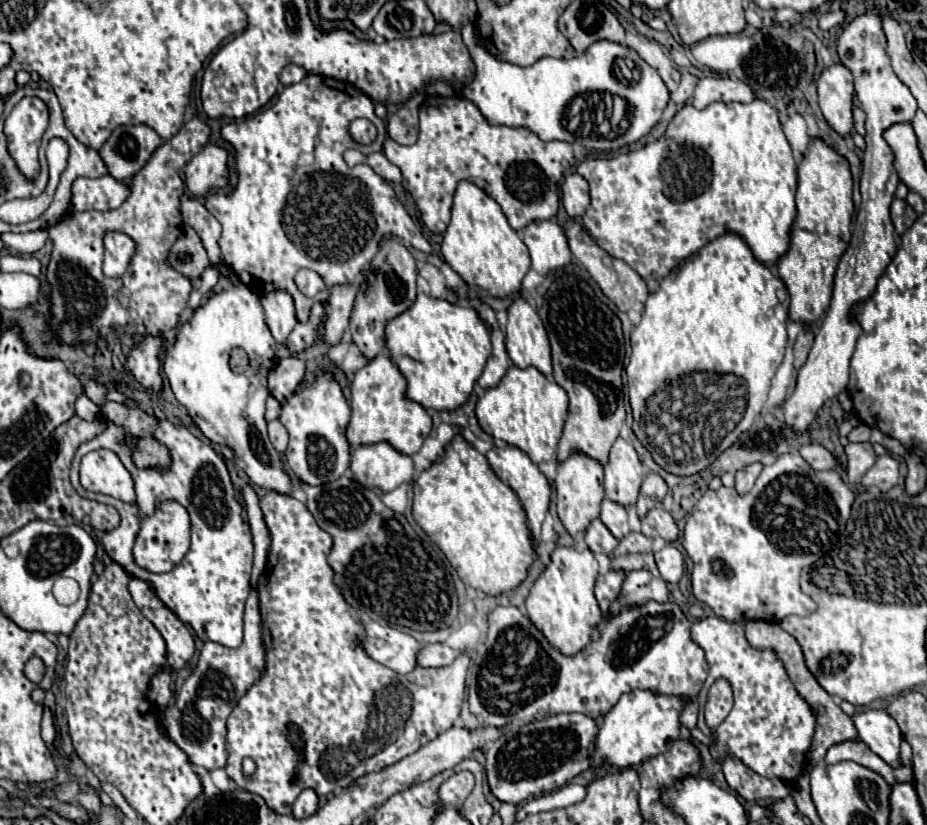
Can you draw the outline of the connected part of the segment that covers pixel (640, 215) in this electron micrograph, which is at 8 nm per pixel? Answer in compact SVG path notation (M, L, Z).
M753 99L751 103L711 103L701 111L685 105L659 139L610 159L587 159L577 167L577 173L589 183L589 193L593 193L591 205L583 215L583 227L601 249L631 265L647 281L649 291L655 291L657 283L683 259L729 231L739 233L753 255L767 267L789 247L789 229L797 213L797 165L777 111L763 99Z

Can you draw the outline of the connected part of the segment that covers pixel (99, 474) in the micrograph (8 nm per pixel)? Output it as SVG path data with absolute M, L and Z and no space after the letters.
M97 449L81 461L81 485L89 491L135 503L135 481L121 459L109 449Z

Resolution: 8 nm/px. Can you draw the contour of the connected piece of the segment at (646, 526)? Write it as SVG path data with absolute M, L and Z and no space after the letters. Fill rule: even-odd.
M653 507L647 511L645 517L641 517L641 533L647 537L661 537L665 541L675 541L679 529L665 509Z

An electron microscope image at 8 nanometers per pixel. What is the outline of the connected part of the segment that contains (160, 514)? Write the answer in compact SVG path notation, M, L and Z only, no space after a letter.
M165 499L161 503L157 503L153 515L141 519L141 529L135 539L133 557L139 567L143 567L151 573L169 571L189 551L189 543L191 543L191 521L189 521L187 509L173 499Z

